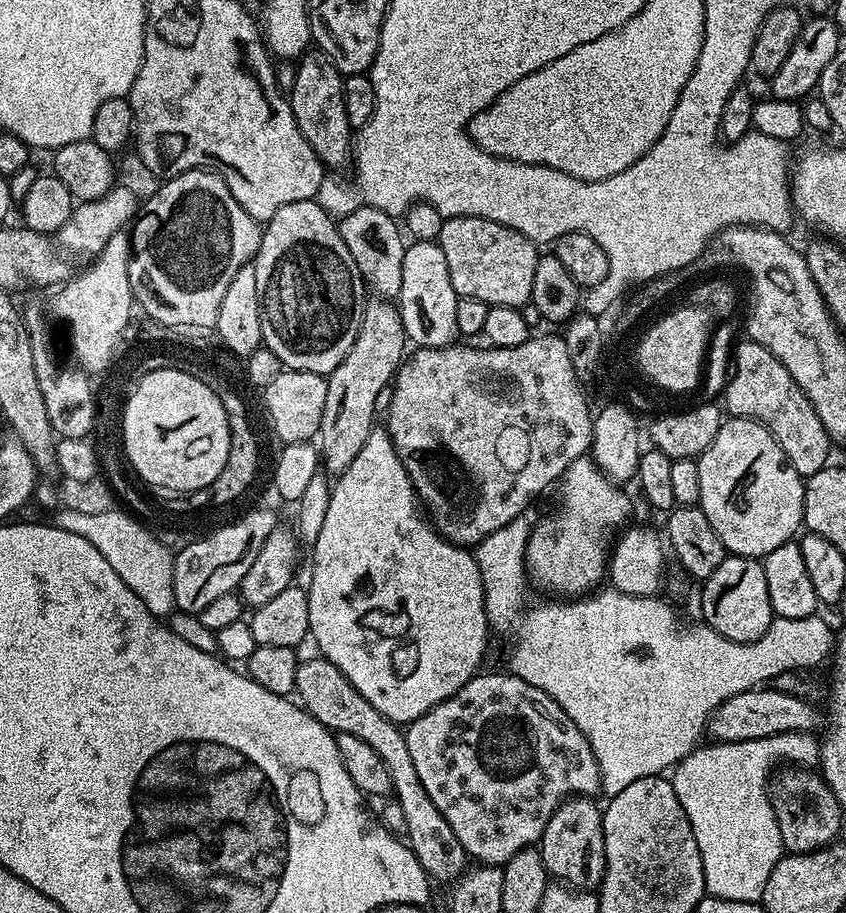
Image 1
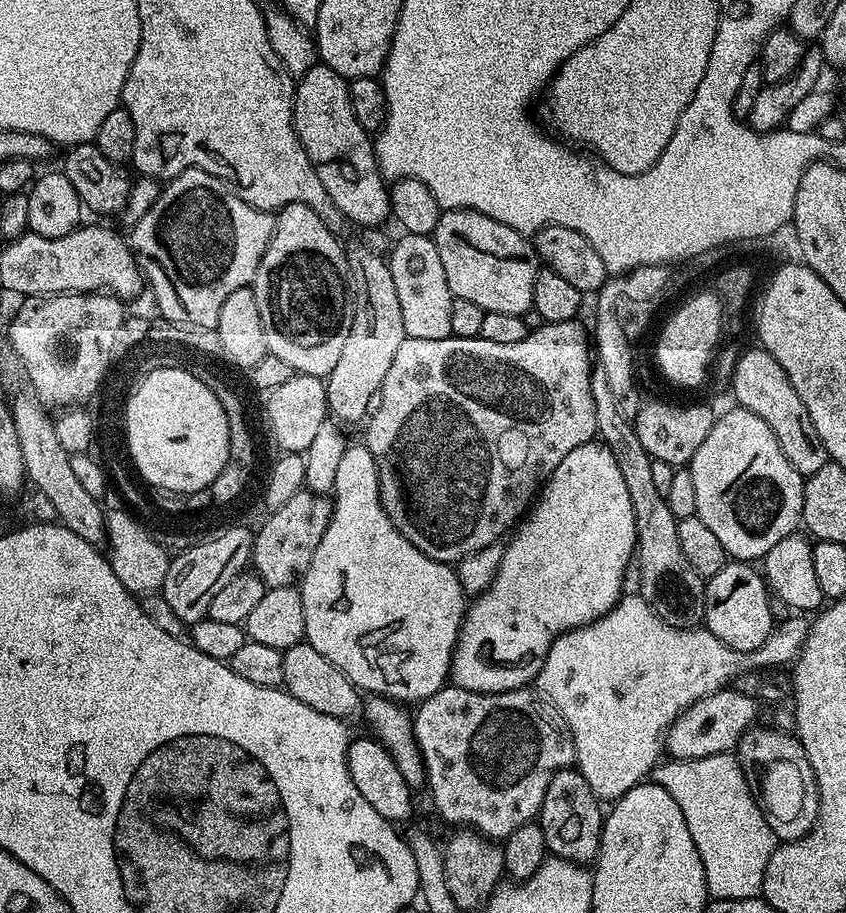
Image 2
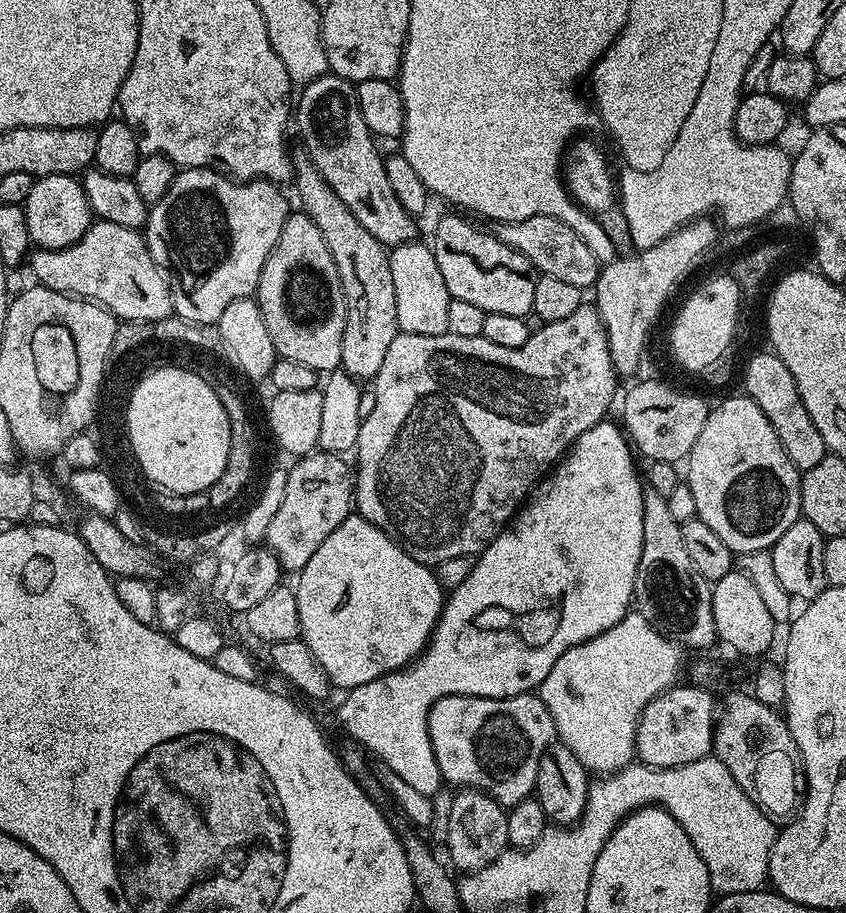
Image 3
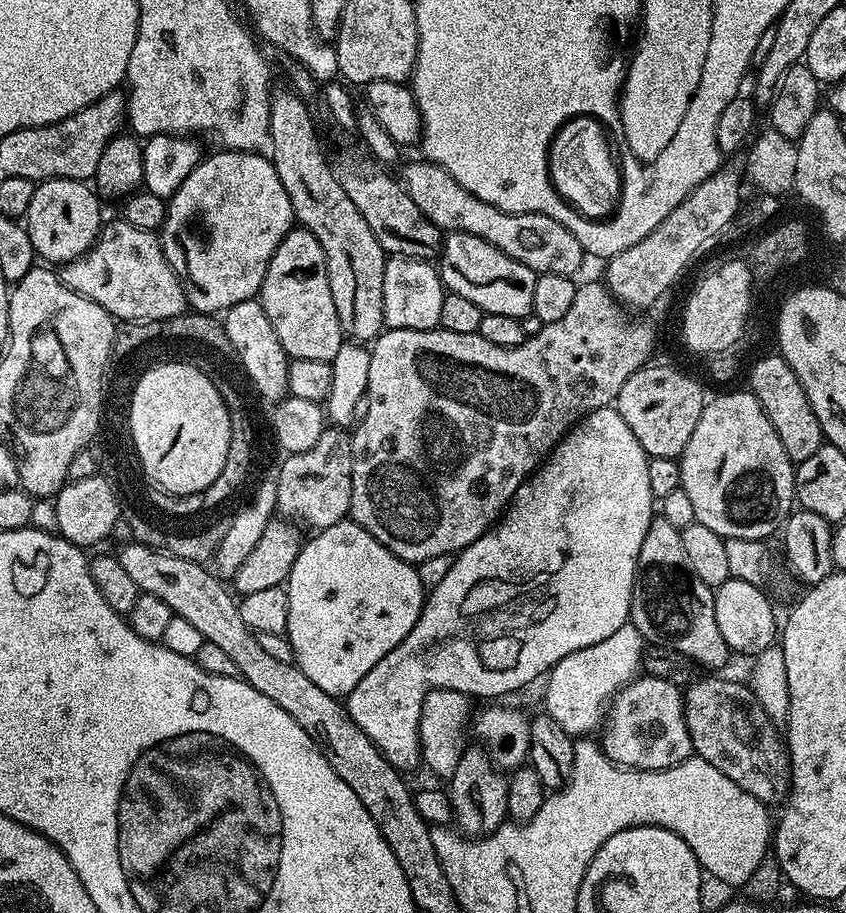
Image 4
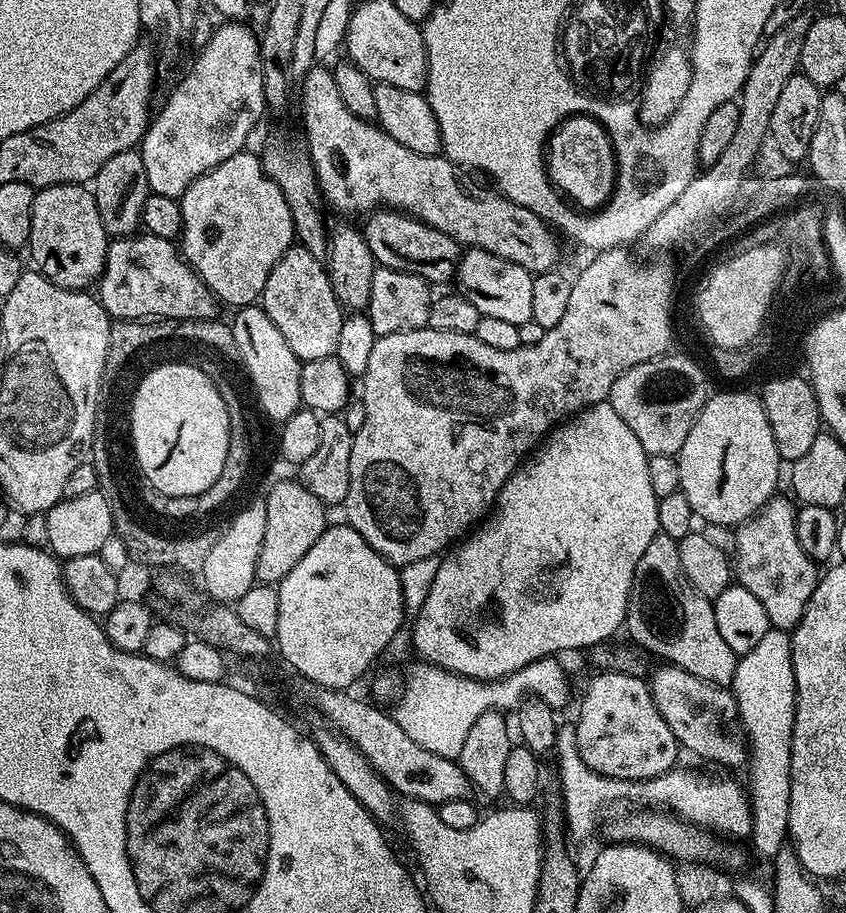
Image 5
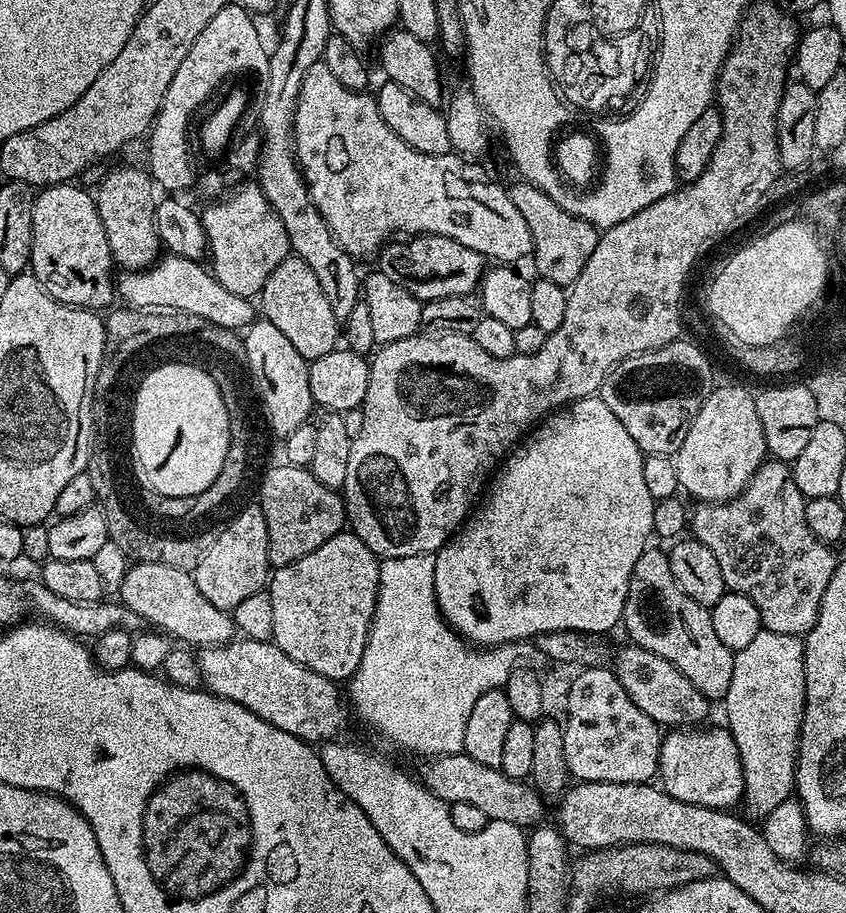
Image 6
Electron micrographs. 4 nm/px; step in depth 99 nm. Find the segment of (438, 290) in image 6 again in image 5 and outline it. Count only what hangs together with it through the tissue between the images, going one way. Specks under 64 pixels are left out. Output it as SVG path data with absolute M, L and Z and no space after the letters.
M386 207L373 211L365 220L368 221L362 224L364 240L370 246L372 257L379 267L418 274L418 278L428 281L432 286L444 284L447 280L449 283L455 277L462 248L454 238L442 234L442 230L423 224L403 210Z

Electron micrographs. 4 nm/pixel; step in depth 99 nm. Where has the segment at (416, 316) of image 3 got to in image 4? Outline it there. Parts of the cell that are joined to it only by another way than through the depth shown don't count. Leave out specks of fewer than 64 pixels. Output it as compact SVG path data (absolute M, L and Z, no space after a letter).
M388 256L384 262L382 274L382 314L384 315L385 329L398 330L430 330L440 327L442 318L442 302L446 295L444 281L440 273L429 261L415 260L409 256Z

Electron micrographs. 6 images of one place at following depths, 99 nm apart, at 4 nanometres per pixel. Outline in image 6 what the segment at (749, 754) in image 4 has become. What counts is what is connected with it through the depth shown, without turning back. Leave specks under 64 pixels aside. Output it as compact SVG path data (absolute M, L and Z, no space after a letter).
M627 646L615 653L614 671L618 682L630 694L630 702L642 710L653 722L667 726L672 730L679 730L685 726L700 726L705 723L708 716L710 702L697 688L666 658L654 654L645 648Z

